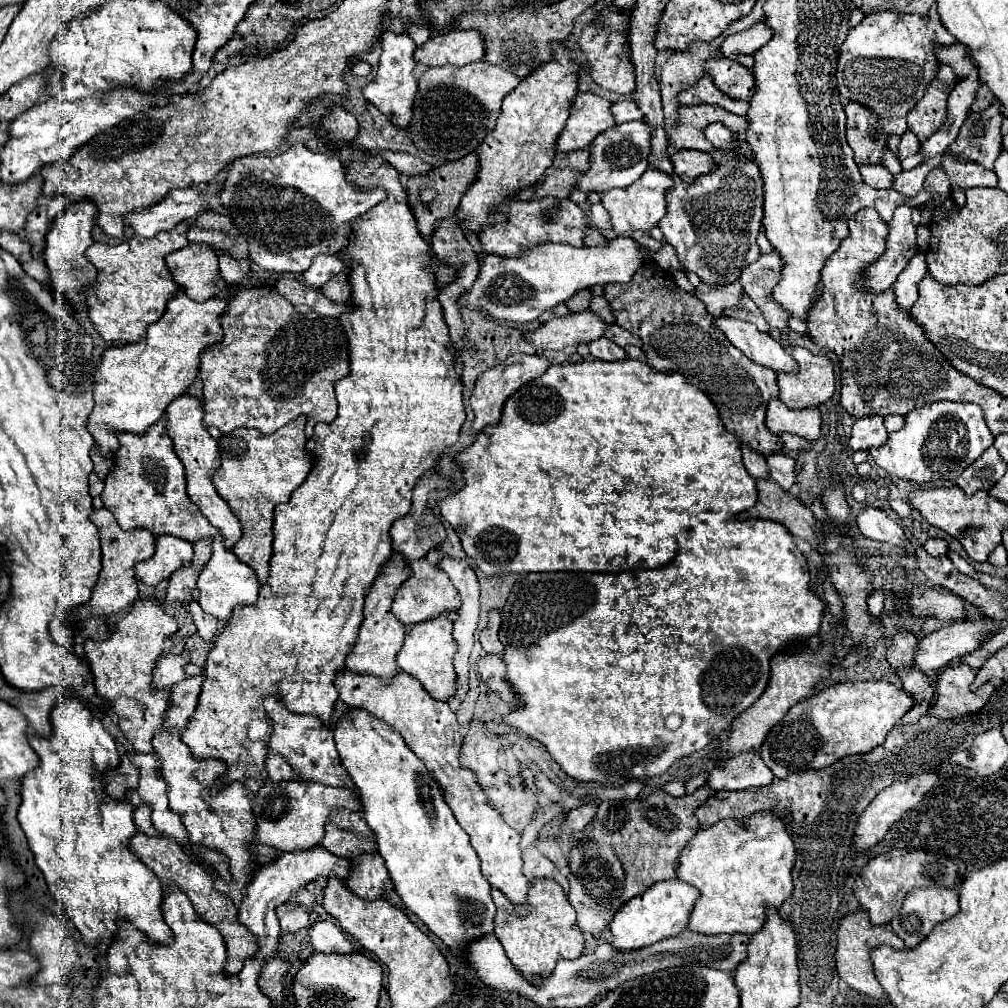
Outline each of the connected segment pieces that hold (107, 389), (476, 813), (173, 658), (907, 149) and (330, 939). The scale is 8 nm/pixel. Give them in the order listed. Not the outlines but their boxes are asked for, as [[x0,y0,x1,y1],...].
[[89,285,233,457],[335,669,529,905],[153,653,191,687],[899,131,919,159],[309,921,355,953]]

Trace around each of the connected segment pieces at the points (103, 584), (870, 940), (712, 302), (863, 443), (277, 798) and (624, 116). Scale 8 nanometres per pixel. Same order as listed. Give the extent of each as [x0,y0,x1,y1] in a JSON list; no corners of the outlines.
[[77,507,157,619],[835,911,903,1001],[693,283,743,317],[849,417,887,451],[253,781,361,851],[613,101,643,123]]

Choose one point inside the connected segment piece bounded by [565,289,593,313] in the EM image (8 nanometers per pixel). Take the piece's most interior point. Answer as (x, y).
(580, 303)

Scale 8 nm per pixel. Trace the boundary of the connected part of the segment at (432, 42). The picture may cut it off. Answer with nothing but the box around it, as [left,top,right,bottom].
[415,29,485,65]

